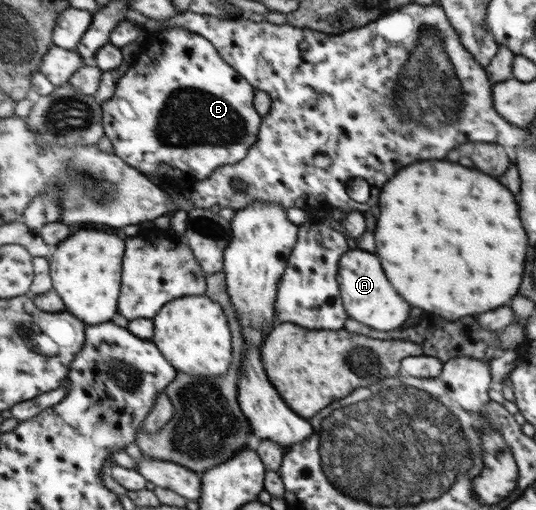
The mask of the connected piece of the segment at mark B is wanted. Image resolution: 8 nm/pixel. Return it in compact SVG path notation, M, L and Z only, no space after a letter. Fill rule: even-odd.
M166 28L156 34L156 42L118 78L112 98L101 103L103 130L113 144L114 154L146 176L164 172L164 176L176 178L176 168L180 168L180 178L188 170L190 178L205 180L218 168L236 165L258 141L263 118L254 108L254 85L222 59L209 40L190 29Z

